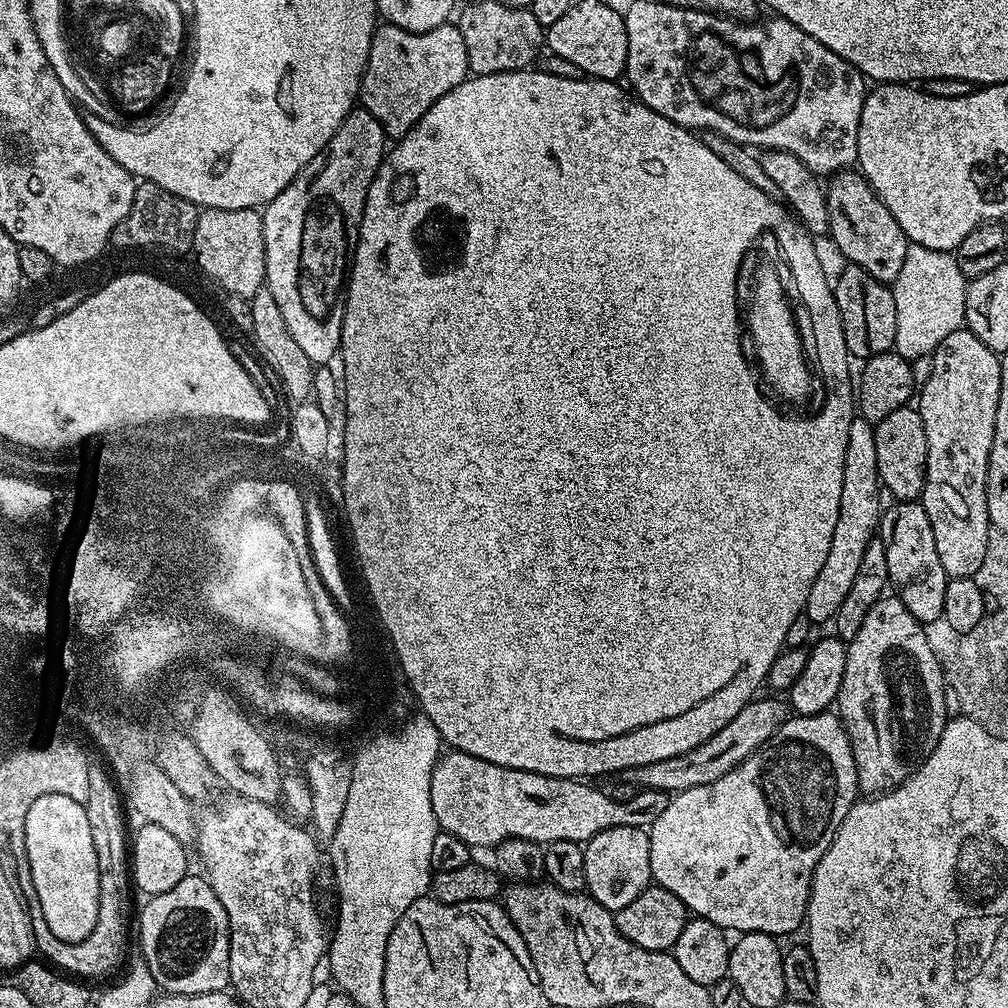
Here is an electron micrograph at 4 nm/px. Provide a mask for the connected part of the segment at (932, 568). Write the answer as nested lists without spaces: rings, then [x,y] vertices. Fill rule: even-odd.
[[[915,500],[892,502],[883,509],[878,529],[878,539],[886,546],[886,566],[891,591],[900,599],[902,606],[914,614],[919,624],[931,626],[944,615],[946,606],[946,586],[950,577],[942,570],[942,561],[938,558],[938,549],[934,547],[934,530],[930,526],[930,518],[926,518],[923,503]]]

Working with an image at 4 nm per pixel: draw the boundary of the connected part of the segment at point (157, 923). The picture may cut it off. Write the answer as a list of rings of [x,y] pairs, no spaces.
[[[189,874],[182,878],[182,882],[178,882],[178,886],[174,886],[174,890],[166,890],[166,894],[158,894],[157,896],[151,897],[147,901],[148,905],[144,909],[139,909],[138,920],[140,916],[140,948],[144,951],[142,956],[142,962],[148,967],[148,972],[154,974],[154,982],[156,983],[157,989],[163,990],[168,994],[210,994],[211,992],[223,992],[229,987],[230,984],[230,934],[228,933],[228,919],[226,918],[226,910],[222,910],[222,902],[218,902],[218,894],[214,894],[212,887],[208,885],[207,879],[203,875],[195,876],[195,874]]]

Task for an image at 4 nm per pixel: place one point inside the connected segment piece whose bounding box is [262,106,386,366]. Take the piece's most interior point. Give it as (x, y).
(309, 229)

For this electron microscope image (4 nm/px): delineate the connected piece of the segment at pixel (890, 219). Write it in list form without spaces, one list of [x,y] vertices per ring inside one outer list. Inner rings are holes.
[[[856,170],[837,172],[827,181],[828,209],[830,222],[828,236],[836,243],[836,248],[849,264],[856,264],[866,274],[884,284],[891,285],[902,271],[902,262],[906,258],[906,250],[910,243],[904,235],[902,226],[894,222],[894,214],[886,210],[886,206],[876,196],[875,190]]]

